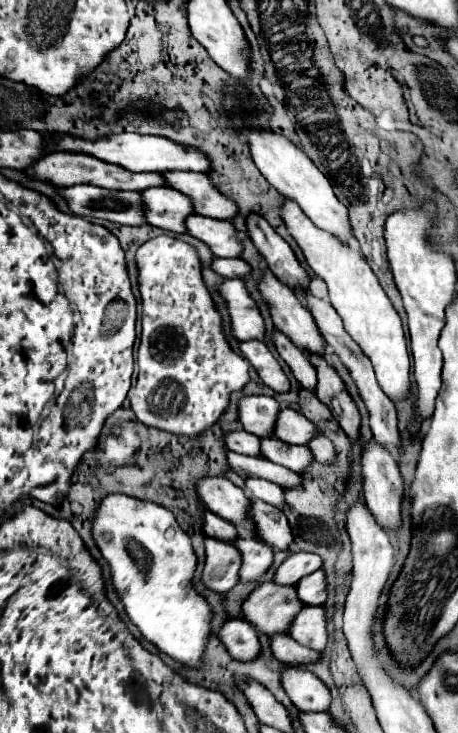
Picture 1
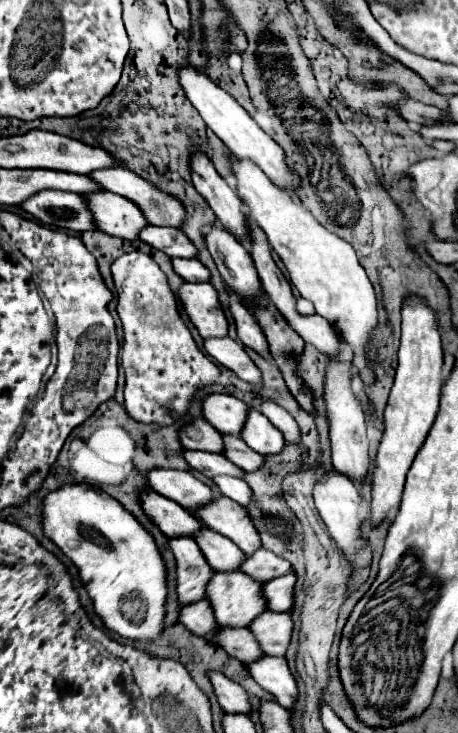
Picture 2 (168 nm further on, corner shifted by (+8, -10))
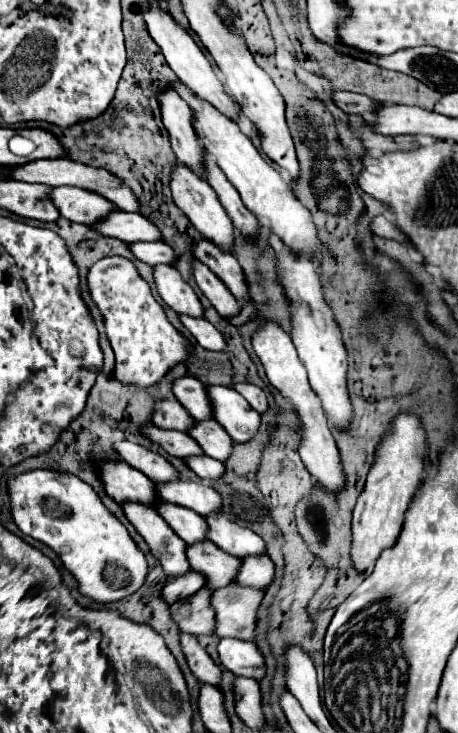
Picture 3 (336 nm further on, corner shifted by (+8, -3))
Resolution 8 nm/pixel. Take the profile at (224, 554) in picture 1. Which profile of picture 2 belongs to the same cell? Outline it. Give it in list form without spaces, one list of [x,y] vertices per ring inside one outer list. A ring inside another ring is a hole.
[[[191,536],[167,538],[177,564],[177,598],[183,604],[205,598],[205,586],[213,576],[211,566],[205,562],[199,546]]]

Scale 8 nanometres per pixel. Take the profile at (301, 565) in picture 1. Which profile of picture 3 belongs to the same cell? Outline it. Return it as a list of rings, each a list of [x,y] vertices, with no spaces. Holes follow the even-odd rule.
[[[205,517],[209,523],[209,539],[221,547],[225,553],[233,557],[257,557],[267,553],[265,541],[253,533],[251,529],[243,529],[235,525],[233,521],[227,521],[227,517]]]

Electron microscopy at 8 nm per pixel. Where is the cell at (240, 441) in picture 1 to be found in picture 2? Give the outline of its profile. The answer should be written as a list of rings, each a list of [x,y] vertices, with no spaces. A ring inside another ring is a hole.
[[[203,418],[189,420],[179,430],[179,440],[185,448],[191,448],[191,450],[205,450],[205,452],[217,452],[217,454],[223,452],[221,434]]]

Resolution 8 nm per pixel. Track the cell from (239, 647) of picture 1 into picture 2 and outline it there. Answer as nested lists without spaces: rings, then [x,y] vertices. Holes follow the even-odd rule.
[[[199,600],[199,602],[193,602],[193,604],[187,604],[181,608],[179,612],[179,622],[191,630],[193,634],[197,636],[203,636],[205,640],[209,640],[209,636],[215,632],[217,628],[217,622],[213,618],[213,610],[211,610],[211,604],[209,600]]]

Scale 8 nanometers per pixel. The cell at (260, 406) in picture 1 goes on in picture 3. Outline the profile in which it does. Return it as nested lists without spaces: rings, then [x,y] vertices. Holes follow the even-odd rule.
[[[193,377],[177,379],[173,385],[173,393],[197,421],[205,421],[213,417],[213,405],[209,399],[207,385],[203,385],[201,381]]]

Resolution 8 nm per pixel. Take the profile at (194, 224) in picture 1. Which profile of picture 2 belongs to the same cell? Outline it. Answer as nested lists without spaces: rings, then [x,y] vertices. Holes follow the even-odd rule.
[[[147,226],[139,232],[139,240],[149,244],[155,250],[165,252],[167,256],[177,258],[195,258],[197,248],[183,236],[179,228],[161,228],[161,226]]]

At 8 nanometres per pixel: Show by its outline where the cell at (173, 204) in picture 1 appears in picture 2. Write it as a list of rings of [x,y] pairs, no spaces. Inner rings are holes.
[[[85,192],[87,208],[95,216],[95,226],[109,236],[117,236],[123,240],[137,240],[141,228],[147,226],[145,216],[139,212],[131,200],[123,200],[123,196],[115,196],[111,192]]]

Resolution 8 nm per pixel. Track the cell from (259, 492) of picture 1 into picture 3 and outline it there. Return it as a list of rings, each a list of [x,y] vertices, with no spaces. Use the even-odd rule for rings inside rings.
[[[207,455],[187,457],[185,461],[187,461],[187,465],[189,465],[201,479],[205,479],[205,481],[215,483],[215,481],[223,479],[223,475],[225,475],[225,463],[215,461],[215,459],[211,459],[211,457],[207,457]]]

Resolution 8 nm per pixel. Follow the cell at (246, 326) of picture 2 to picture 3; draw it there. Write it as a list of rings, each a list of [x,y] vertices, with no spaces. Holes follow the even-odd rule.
[[[195,261],[193,263],[193,273],[195,273],[195,281],[197,281],[199,289],[207,295],[207,299],[213,303],[213,307],[217,309],[217,313],[223,319],[231,319],[231,317],[239,315],[237,299],[223,285],[223,281],[217,279],[215,273],[211,273],[211,269],[207,269],[207,265],[203,265],[201,261]]]

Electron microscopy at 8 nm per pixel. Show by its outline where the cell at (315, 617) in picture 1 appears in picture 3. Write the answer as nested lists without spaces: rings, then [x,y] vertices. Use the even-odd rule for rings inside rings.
[[[231,583],[211,595],[211,605],[217,613],[217,637],[255,641],[261,591]]]

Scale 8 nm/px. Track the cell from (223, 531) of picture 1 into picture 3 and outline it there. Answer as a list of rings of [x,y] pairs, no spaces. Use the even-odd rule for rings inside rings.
[[[115,461],[115,465],[103,469],[103,485],[117,503],[141,503],[151,509],[163,503],[157,485],[123,461]]]

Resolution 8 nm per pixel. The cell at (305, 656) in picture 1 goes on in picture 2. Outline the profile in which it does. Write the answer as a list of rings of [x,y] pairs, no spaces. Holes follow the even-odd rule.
[[[219,626],[217,632],[211,636],[211,644],[223,648],[229,656],[237,658],[243,664],[249,664],[251,660],[257,660],[263,656],[259,644],[251,636],[247,628],[227,628]]]

